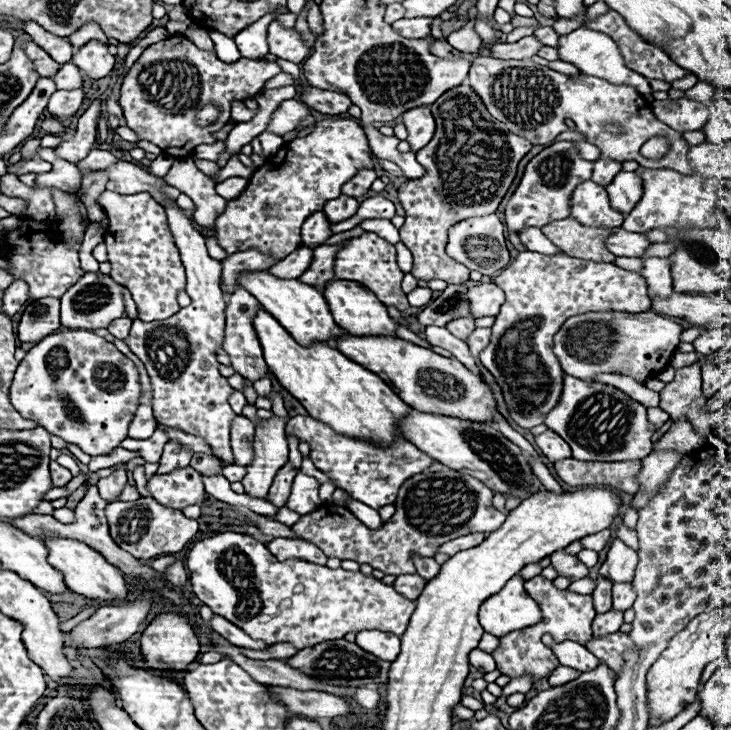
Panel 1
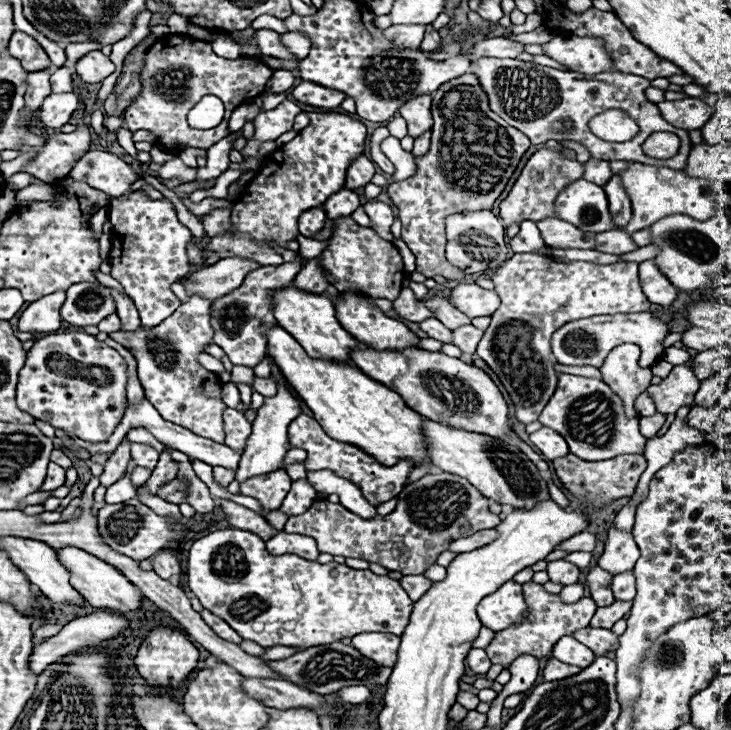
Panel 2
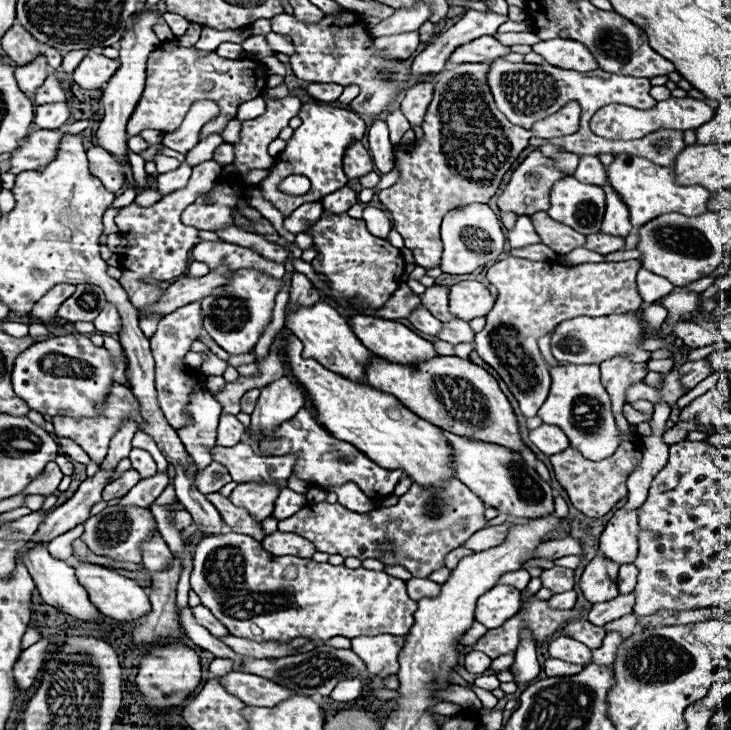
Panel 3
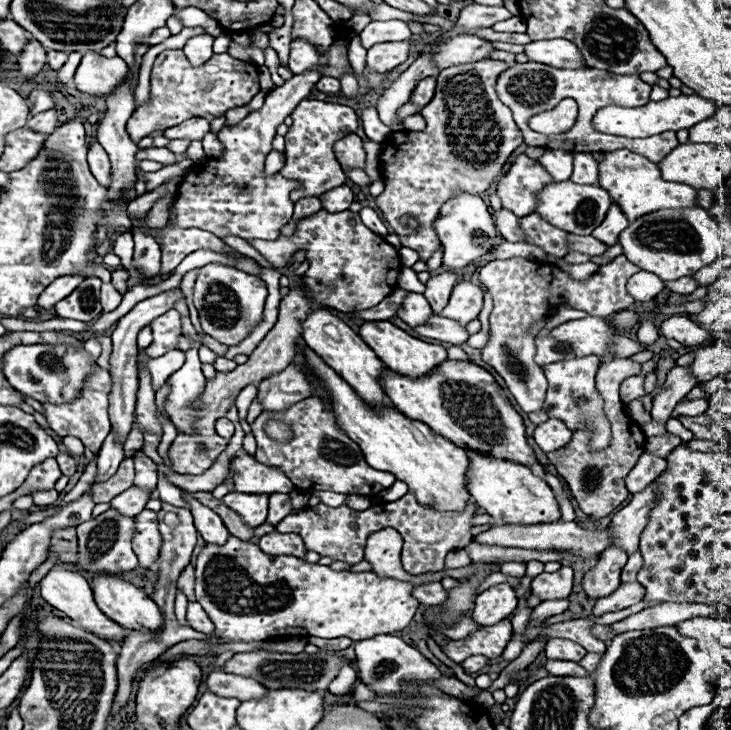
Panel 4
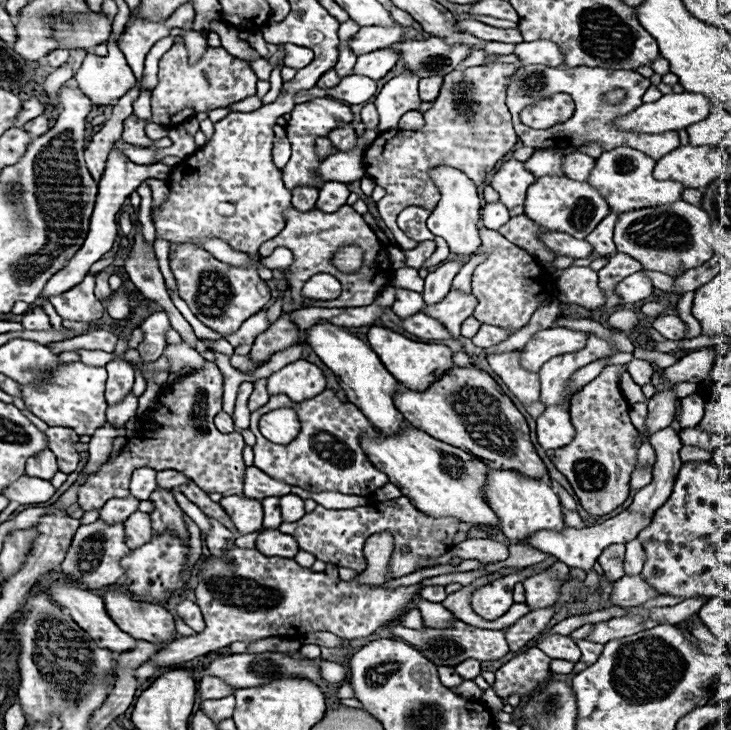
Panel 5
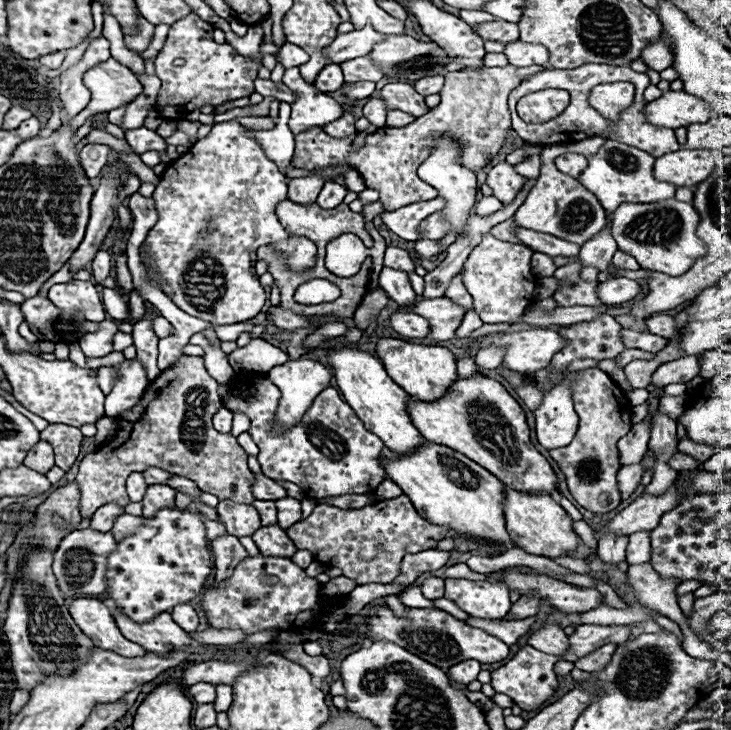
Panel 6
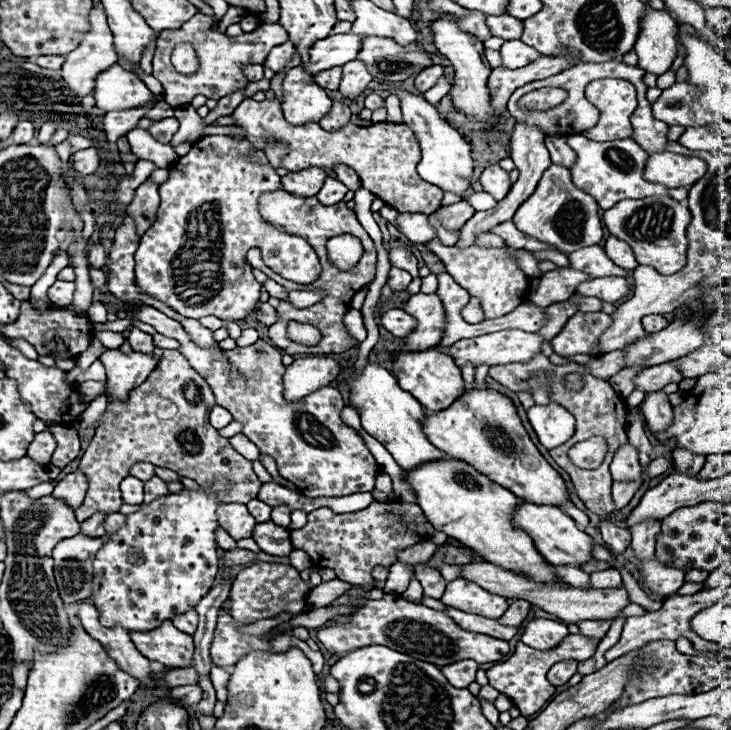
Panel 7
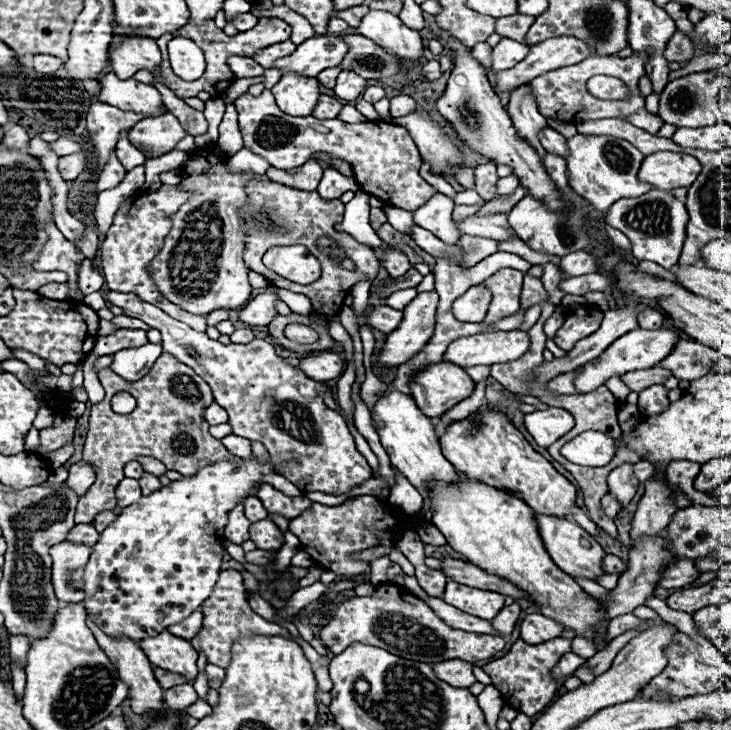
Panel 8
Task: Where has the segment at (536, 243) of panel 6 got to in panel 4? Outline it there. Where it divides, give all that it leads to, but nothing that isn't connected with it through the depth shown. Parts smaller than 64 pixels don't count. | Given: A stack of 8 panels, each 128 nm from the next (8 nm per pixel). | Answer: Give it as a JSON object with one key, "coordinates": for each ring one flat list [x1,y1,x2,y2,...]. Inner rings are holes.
{"coordinates":[[572,236,572,246,570,250,574,252,582,252,582,254,588,254,588,256,600,256,608,250,608,246,592,236]]}

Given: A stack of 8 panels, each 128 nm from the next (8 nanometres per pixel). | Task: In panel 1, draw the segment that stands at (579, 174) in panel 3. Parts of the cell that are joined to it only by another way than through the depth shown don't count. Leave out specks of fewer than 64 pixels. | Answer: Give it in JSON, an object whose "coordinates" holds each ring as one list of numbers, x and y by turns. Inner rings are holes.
{"coordinates":[[600,158,594,162,594,174,592,174,592,180,600,186,608,186,612,182,612,178,622,170,622,162,616,162,616,160,606,160,606,158]]}

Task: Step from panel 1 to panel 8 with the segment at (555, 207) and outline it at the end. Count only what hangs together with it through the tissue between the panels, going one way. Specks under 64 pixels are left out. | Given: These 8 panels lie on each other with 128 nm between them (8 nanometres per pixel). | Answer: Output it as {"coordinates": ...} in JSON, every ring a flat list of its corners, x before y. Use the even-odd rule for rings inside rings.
{"coordinates":[[488,162,488,164,480,164,476,170,476,192,484,198,484,200,492,200,496,196,496,182,498,182,498,174,496,174,496,164]]}

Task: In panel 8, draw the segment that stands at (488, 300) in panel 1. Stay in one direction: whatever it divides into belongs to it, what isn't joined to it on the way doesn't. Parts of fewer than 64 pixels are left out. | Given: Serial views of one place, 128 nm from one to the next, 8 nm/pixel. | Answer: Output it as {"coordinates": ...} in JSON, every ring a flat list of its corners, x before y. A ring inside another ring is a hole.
{"coordinates":[[420,292,406,308,404,308,404,320,396,328,396,332,390,332,386,338,386,344,382,352,378,354,378,362,382,366,398,366,408,362,416,352,422,352,426,342,434,334,434,324,436,324,436,306,438,306,438,294,436,292]]}

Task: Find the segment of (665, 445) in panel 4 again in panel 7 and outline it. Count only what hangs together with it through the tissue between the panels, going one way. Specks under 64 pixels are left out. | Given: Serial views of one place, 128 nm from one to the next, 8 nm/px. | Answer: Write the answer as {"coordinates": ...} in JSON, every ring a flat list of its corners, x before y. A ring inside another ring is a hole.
{"coordinates":[[614,482,612,486,612,498,616,502,616,508,624,508,630,498,634,496,634,492,640,488,642,482]]}

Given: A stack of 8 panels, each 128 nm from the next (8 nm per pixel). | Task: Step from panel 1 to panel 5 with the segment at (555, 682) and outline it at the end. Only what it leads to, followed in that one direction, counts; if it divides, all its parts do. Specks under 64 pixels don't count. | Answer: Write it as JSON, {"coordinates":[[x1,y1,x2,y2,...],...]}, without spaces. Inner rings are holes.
{"coordinates":[[552,659,552,661,550,662,550,670,552,670,554,674,572,674,574,665,575,663,567,660]]}

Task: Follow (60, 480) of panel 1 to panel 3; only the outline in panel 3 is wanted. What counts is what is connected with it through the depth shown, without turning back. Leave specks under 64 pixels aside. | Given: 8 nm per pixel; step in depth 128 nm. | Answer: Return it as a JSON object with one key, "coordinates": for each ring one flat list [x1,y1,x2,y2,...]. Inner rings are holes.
{"coordinates":[[50,462,44,470,44,474,40,474,40,478,34,478,28,488,22,494,52,494,58,490,58,484,62,480,62,472,56,466,56,462]]}

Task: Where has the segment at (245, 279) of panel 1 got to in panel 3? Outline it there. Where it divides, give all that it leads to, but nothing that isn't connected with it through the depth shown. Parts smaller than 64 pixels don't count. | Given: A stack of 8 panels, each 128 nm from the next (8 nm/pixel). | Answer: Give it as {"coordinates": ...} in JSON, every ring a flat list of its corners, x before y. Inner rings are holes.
{"coordinates":[[320,300,312,306,300,306,286,314,286,330,290,330,294,336,298,336,304,344,304,356,316,358,322,366,328,366,328,370,336,370,338,374,348,374,348,378,356,378,360,382,366,382,364,378,364,362,372,356,362,342,356,338,352,328,348,326,346,318,340,316,340,312,330,306,328,302]]}

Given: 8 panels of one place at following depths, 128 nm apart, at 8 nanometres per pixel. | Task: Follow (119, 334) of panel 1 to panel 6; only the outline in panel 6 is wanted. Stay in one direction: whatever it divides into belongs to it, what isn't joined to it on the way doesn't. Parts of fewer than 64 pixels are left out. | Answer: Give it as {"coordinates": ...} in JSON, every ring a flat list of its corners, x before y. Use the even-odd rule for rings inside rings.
{"coordinates":[[100,250,100,254,96,254,94,262,92,262,92,276,98,282,98,286,102,286,100,282,104,282,110,276,110,268,112,268,112,260,110,254]]}

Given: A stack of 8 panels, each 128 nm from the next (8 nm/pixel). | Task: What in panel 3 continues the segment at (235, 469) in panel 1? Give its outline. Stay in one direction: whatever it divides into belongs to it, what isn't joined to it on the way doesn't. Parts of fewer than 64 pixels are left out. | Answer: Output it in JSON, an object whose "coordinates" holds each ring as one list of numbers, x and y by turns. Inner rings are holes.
{"coordinates":[[212,462,208,468,198,472,198,476,196,476,196,486,204,494,218,492,228,482,232,482,228,470,224,470,224,466,220,466,218,462]]}

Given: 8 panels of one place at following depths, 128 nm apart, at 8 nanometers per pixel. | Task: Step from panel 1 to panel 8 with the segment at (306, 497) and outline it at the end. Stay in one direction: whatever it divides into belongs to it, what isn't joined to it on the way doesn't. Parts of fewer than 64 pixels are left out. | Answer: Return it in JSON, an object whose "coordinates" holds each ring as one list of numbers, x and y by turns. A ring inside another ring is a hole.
{"coordinates":[[250,496,246,500,242,500,244,504,244,512,246,512,246,518,250,522,256,522,256,520,264,520,268,518,268,510,262,506,262,502,256,498,256,496]]}

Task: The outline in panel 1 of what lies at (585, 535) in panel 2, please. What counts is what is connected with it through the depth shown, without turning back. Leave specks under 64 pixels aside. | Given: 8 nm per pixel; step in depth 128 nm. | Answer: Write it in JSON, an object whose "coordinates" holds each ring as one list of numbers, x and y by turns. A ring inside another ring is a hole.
{"coordinates":[[602,530,602,532,598,532,598,534,592,534,590,538,584,538,584,548,588,548,588,550,596,550,596,552,600,552,604,546,606,546,606,542,610,540,610,536,612,536,612,530]]}

